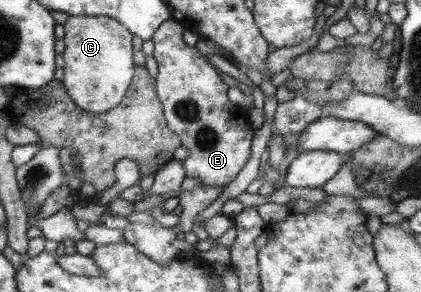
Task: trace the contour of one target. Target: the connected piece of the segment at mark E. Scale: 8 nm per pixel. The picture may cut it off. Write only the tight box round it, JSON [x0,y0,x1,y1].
[151,19,251,186]

